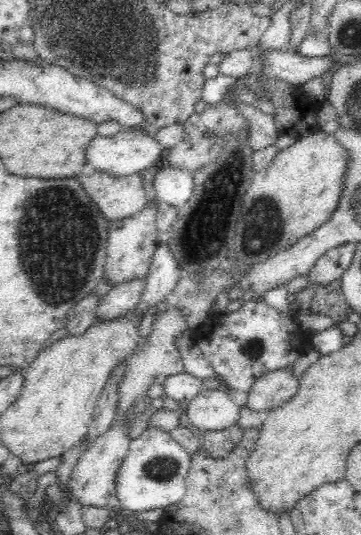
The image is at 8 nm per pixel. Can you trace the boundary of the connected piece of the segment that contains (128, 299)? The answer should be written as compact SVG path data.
M133 279L116 284L107 294L101 297L97 310L97 318L114 321L127 314L129 309L136 304L143 294L145 279Z

